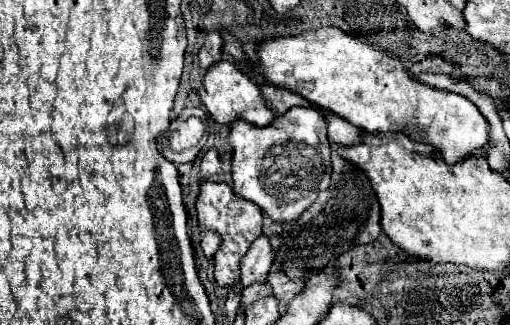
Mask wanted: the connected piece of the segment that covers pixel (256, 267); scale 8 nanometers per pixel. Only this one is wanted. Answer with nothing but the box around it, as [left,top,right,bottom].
[239,237,273,287]

